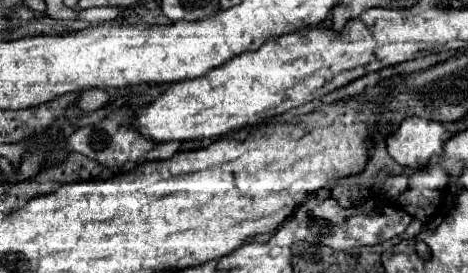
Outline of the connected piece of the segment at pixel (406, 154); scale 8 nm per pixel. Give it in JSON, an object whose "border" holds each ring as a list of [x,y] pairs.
{"border":[[[407,117],[395,135],[387,137],[389,155],[403,167],[423,168],[431,155],[441,154],[445,127],[437,121]]]}

